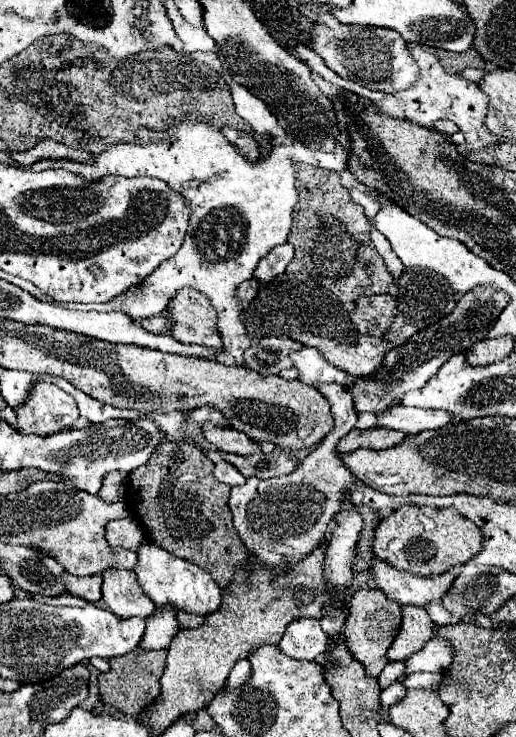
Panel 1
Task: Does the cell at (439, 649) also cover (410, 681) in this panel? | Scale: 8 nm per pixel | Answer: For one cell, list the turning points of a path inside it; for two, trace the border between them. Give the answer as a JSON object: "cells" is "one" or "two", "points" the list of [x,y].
{"cells":"two","points":[[407,676],[419,672],[430,672],[434,674],[443,673]]}

